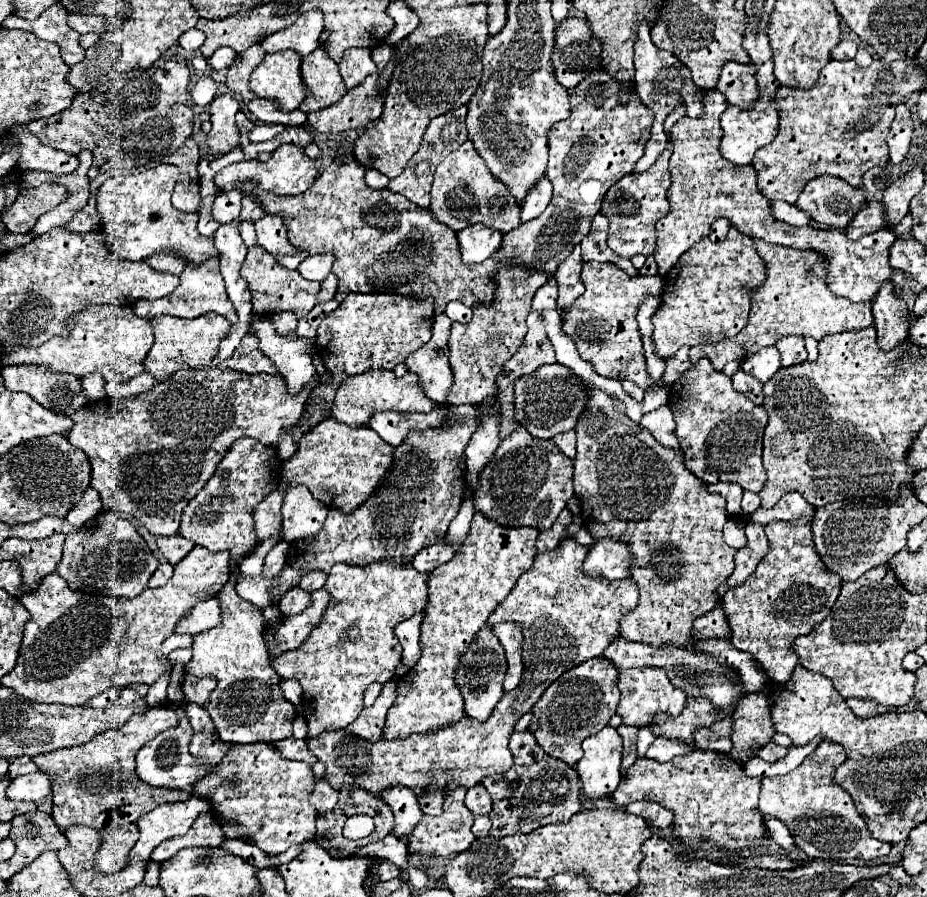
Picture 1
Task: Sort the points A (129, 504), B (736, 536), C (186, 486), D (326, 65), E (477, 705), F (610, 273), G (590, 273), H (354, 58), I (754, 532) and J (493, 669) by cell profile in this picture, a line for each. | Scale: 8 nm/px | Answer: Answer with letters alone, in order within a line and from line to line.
A C
B
D
E J
F G
H
I

